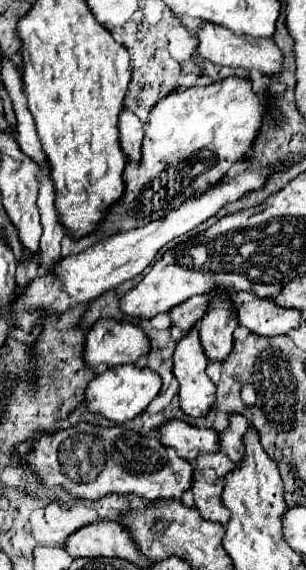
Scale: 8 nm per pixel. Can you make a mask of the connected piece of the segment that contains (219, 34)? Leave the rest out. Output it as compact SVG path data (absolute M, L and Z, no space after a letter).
M203 23L197 31L197 53L203 61L211 61L215 65L227 65L227 67L243 67L249 71L261 71L265 75L279 73L281 69L281 51L273 43L273 39L259 39L259 37L249 37L249 35L237 35L231 33L231 29L225 29L223 25L215 23Z

